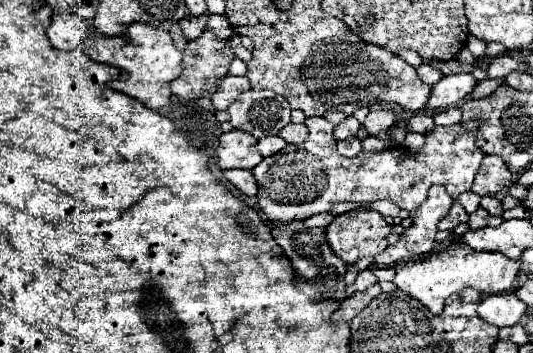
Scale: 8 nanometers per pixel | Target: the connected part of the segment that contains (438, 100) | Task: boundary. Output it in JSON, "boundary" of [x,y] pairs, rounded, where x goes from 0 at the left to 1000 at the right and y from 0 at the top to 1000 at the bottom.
{"boundary":[[[852,210],[833,215],[818,244],[799,295],[807,312],[837,312],[844,300],[859,300],[871,278],[878,278],[893,244],[893,221],[886,210]]]}

